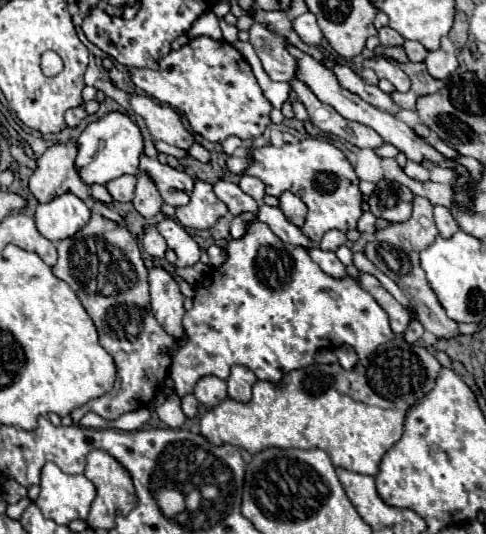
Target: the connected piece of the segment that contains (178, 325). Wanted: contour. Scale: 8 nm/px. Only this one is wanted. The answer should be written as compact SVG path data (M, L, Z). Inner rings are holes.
M152 266L148 270L152 312L164 330L172 336L182 336L182 316L184 316L184 294L180 292L174 276L162 266Z

